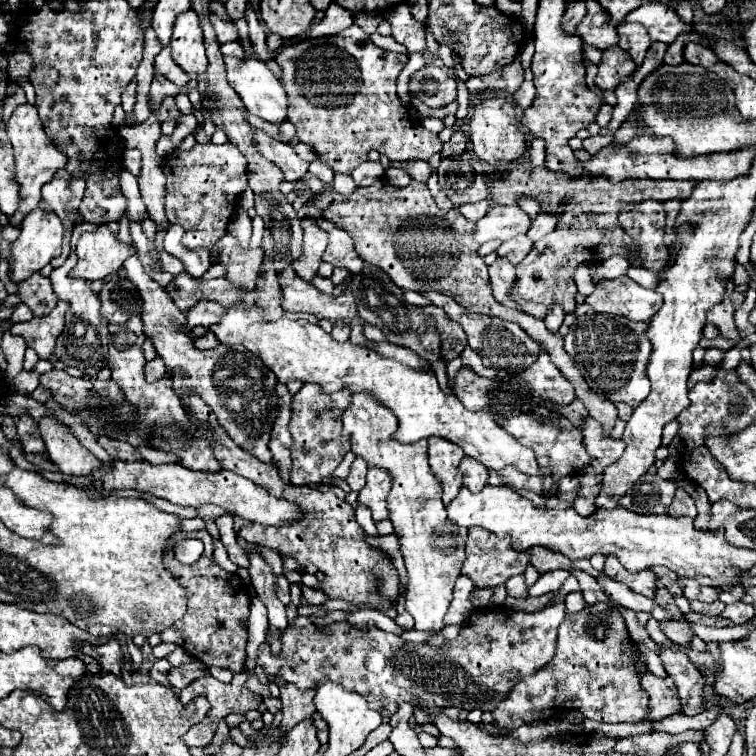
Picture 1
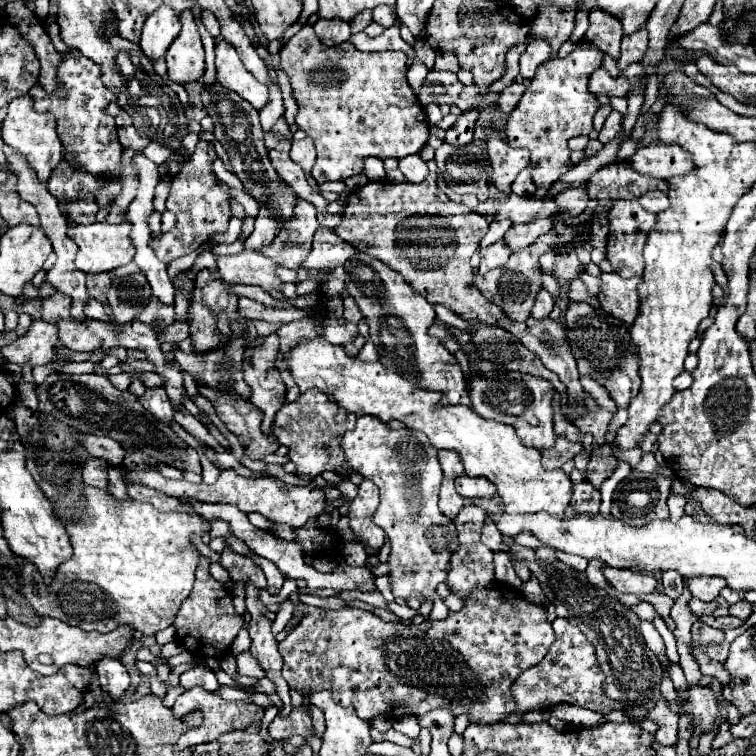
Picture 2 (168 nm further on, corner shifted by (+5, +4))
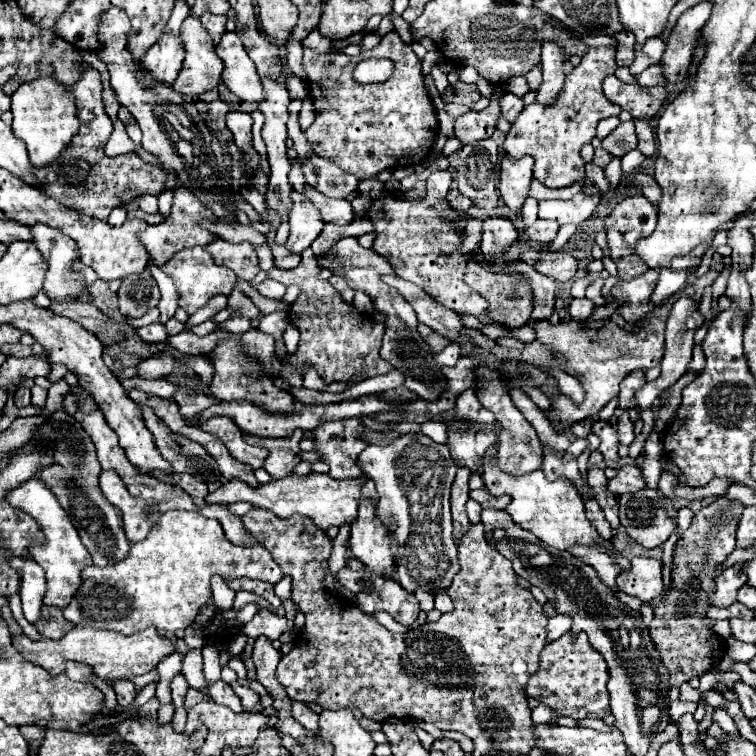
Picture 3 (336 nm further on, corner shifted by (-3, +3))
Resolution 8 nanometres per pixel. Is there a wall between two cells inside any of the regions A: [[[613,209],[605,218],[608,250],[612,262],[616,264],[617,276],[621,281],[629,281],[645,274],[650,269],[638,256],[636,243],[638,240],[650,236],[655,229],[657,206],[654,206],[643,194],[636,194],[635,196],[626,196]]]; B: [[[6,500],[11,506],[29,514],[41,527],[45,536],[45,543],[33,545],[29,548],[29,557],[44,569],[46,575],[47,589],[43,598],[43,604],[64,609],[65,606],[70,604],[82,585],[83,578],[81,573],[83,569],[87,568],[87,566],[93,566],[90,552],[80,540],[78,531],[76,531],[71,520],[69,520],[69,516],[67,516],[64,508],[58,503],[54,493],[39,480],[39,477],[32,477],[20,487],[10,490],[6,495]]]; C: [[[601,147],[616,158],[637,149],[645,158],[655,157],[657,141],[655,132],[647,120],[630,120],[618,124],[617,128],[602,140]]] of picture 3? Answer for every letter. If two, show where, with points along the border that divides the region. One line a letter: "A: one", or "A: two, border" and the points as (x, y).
A: one
B: one
C: two, border (633, 120), (635, 134), (637, 148)

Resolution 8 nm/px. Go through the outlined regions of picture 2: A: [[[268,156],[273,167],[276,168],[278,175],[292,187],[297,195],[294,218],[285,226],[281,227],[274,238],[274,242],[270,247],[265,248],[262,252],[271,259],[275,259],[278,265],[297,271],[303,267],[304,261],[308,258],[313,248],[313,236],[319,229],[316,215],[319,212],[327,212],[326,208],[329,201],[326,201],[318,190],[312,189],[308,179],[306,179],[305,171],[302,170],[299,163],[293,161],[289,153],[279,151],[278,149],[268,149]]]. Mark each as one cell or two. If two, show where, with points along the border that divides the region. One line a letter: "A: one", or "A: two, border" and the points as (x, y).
A: two, border (297, 198), (304, 198), (318, 212)

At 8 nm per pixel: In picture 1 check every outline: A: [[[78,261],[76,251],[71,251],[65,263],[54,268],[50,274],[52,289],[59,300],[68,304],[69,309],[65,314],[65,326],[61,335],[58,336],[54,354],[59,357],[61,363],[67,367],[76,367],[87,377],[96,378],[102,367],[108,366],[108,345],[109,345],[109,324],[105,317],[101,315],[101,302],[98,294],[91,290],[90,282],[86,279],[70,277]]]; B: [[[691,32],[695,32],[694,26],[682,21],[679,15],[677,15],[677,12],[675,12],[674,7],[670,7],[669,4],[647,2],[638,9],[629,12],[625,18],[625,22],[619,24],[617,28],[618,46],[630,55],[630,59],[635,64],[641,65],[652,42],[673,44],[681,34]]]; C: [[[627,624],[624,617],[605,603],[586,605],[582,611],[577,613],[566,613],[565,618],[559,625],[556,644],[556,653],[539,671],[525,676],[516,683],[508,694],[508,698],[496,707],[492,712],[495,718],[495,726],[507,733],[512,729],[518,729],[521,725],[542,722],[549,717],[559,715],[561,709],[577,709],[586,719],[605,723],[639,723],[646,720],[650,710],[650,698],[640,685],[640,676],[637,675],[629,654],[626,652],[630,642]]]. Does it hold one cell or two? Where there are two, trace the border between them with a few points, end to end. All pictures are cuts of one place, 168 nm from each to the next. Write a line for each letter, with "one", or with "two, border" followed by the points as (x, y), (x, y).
A: one
B: two, border (625, 22), (639, 22), (652, 41)
C: one

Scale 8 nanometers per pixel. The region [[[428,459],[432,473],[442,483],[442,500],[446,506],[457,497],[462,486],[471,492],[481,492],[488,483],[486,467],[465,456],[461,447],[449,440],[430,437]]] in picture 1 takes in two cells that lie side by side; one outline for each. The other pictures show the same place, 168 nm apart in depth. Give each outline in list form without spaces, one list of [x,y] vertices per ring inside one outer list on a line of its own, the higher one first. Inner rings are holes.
[[[439,437],[428,440],[428,459],[432,473],[442,483],[442,500],[446,506],[462,489],[461,460],[465,452],[455,443]]]
[[[466,456],[461,460],[460,472],[463,486],[471,492],[481,492],[488,483],[489,471],[483,464],[475,462],[470,457]]]

